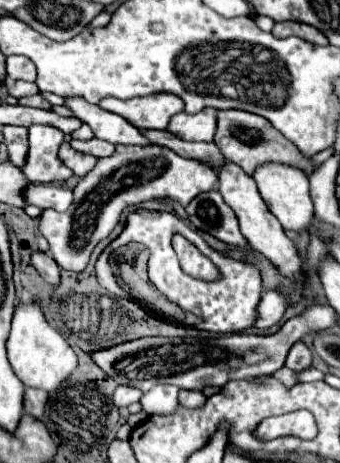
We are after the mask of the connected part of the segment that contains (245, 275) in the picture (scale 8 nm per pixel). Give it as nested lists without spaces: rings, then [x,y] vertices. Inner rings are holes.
[[[135,211],[135,213],[131,213],[123,233],[109,245],[109,249],[121,247],[123,241],[143,243],[151,251],[151,257],[149,257],[151,283],[169,301],[173,301],[181,309],[191,311],[193,315],[201,317],[202,321],[196,325],[197,329],[211,331],[211,333],[233,333],[233,331],[245,331],[245,329],[253,327],[253,321],[257,319],[257,305],[261,299],[261,277],[253,265],[235,261],[235,259],[229,259],[229,257],[217,253],[193,229],[189,229],[177,215],[165,213],[165,211]],[[173,235],[183,235],[185,239],[189,239],[207,259],[211,259],[215,263],[221,277],[217,281],[203,281],[203,279],[193,279],[187,273],[183,273],[179,259],[171,247]]]

